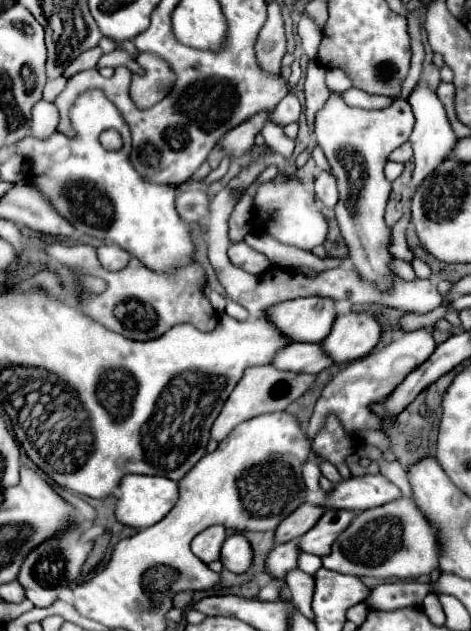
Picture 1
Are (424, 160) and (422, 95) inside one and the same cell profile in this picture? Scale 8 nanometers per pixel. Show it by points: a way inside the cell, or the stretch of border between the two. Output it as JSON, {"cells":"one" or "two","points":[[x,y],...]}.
{"cells":"one","points":[[429,128]]}

